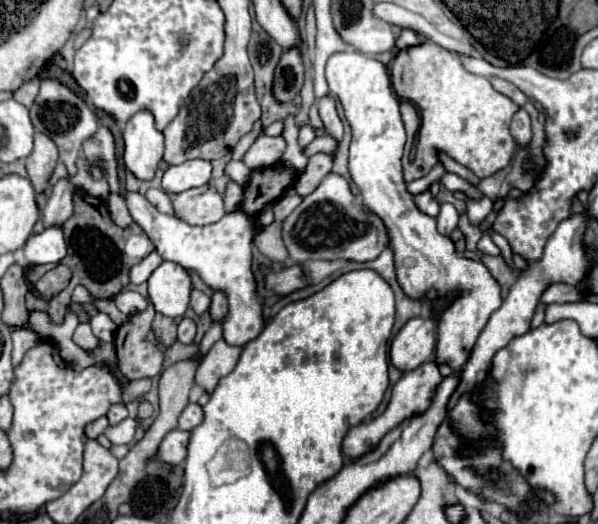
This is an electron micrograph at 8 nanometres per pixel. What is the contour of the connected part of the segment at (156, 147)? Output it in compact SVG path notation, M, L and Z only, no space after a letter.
M140 109L122 129L126 151L124 163L138 179L152 179L164 151L164 135L156 129L154 115Z

